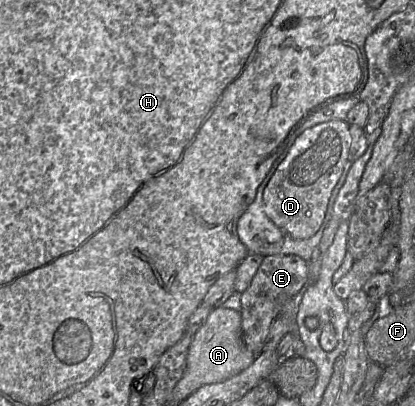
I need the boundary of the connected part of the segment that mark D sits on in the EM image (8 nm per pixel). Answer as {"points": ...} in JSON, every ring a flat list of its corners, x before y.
{"points":[[334,119,306,128,296,136,264,191,268,218,294,239,308,239,321,227,332,191,349,160,350,125]]}

